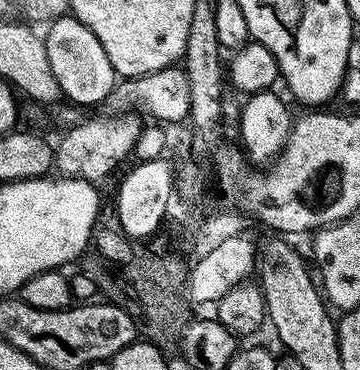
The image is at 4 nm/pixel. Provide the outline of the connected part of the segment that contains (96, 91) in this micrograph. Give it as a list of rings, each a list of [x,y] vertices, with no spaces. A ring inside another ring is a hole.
[[[61,17],[49,27],[52,28],[48,35],[43,36],[44,48],[63,98],[73,99],[71,102],[76,105],[105,102],[117,85],[118,76],[110,65],[106,49],[102,49],[102,41],[98,41],[87,25],[74,17]]]

